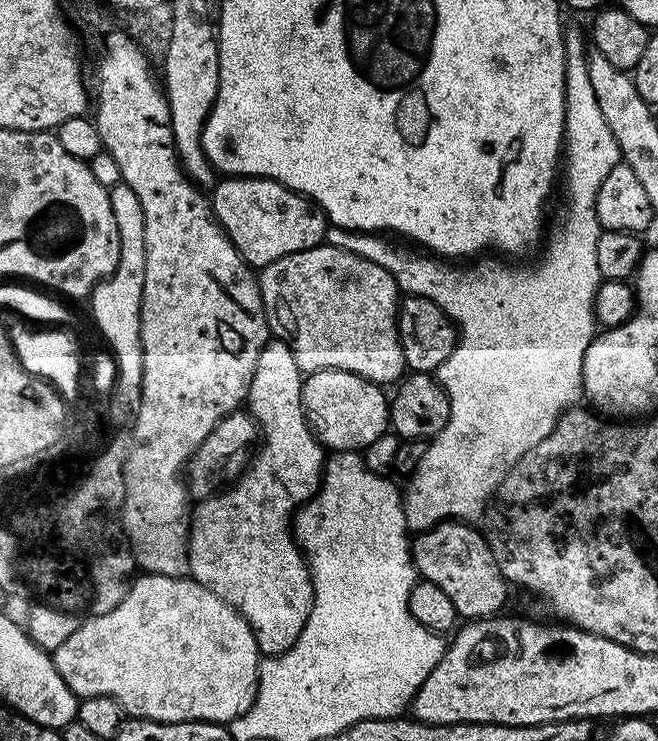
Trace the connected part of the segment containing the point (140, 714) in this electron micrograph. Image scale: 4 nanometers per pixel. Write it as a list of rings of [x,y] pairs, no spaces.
[[[184,576],[133,579],[126,598],[122,598],[110,614],[85,619],[78,630],[51,653],[58,674],[62,674],[62,682],[70,686],[77,698],[114,698],[129,717],[141,720],[160,720],[164,724],[205,720],[227,725],[246,714],[256,697],[256,679],[262,659],[260,647],[247,622],[222,602],[218,594],[211,592],[207,584],[196,580],[187,580]]]

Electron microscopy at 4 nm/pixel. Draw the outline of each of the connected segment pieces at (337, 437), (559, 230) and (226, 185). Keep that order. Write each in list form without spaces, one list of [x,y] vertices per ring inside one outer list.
[[[327,368],[321,372],[310,372],[303,377],[304,385],[302,386],[302,402],[304,403],[304,414],[308,417],[308,423],[315,435],[318,437],[321,445],[325,449],[331,450],[333,448],[336,452],[360,452],[363,453],[372,444],[378,442],[380,438],[386,435],[390,428],[390,400],[386,395],[384,397],[385,389],[373,382],[373,380],[367,380],[362,378],[358,374],[353,372],[343,372],[342,370],[334,370],[333,368]]]
[[[572,28],[563,33],[562,36],[562,52],[564,55],[564,70],[562,73],[562,173],[564,172],[564,209],[560,212],[560,217],[557,218],[556,221],[553,222],[552,228],[553,232],[549,234],[548,241],[544,244],[544,253],[541,254],[540,257],[536,260],[536,265],[533,268],[523,268],[520,264],[503,264],[500,260],[484,260],[488,258],[480,258],[475,262],[469,263],[472,264],[469,268],[451,268],[451,263],[441,262],[439,259],[431,258],[432,260],[422,260],[420,258],[416,258],[414,256],[410,256],[408,254],[404,254],[402,252],[398,252],[386,239],[383,235],[380,234],[369,234],[366,232],[350,232],[347,228],[337,228],[335,226],[329,227],[326,232],[326,243],[330,246],[334,246],[338,250],[346,250],[350,254],[354,254],[358,258],[366,258],[370,262],[374,262],[378,266],[382,266],[382,270],[386,270],[391,276],[394,278],[394,282],[396,283],[397,289],[404,296],[421,296],[422,298],[430,298],[430,302],[434,302],[437,306],[440,307],[443,312],[446,313],[452,320],[452,323],[456,326],[456,331],[458,333],[456,337],[456,349],[450,354],[450,358],[446,358],[446,362],[442,362],[442,366],[436,369],[434,375],[436,381],[441,384],[444,388],[444,392],[448,395],[448,401],[450,402],[450,418],[447,420],[446,426],[442,431],[436,436],[433,441],[432,446],[435,447],[434,450],[434,470],[426,484],[426,488],[424,490],[424,496],[426,498],[426,510],[429,516],[433,519],[434,522],[448,522],[451,520],[460,520],[463,518],[468,518],[470,514],[476,514],[482,511],[488,504],[488,502],[495,496],[496,492],[503,486],[504,482],[507,480],[508,476],[517,468],[518,464],[530,453],[533,454],[543,445],[545,440],[551,435],[555,426],[560,420],[560,415],[564,412],[567,412],[569,408],[573,407],[577,403],[576,399],[581,399],[582,393],[584,391],[584,378],[583,378],[583,370],[584,370],[584,359],[586,358],[586,350],[590,346],[590,342],[597,335],[598,325],[596,323],[596,292],[599,290],[602,277],[600,275],[600,271],[598,270],[598,254],[596,251],[598,250],[598,238],[600,237],[600,233],[602,231],[600,223],[598,222],[598,214],[596,213],[596,199],[598,198],[598,190],[602,186],[602,182],[606,182],[606,174],[610,174],[610,170],[614,170],[614,166],[618,163],[621,163],[622,157],[620,155],[620,147],[618,146],[618,142],[614,142],[614,134],[610,134],[610,126],[606,126],[606,118],[602,118],[602,110],[598,110],[598,98],[594,96],[594,86],[590,86],[590,74],[588,73],[588,57],[586,55],[586,40],[580,37],[580,32],[576,28]]]
[[[229,176],[227,178],[221,179],[219,183],[217,183],[215,187],[211,189],[210,203],[212,206],[212,214],[216,223],[219,224],[221,228],[223,228],[225,234],[230,238],[230,242],[238,250],[240,257],[242,257],[245,262],[250,262],[251,267],[256,270],[264,269],[265,266],[274,263],[275,260],[282,258],[283,256],[289,256],[295,252],[301,252],[307,248],[316,247],[317,244],[321,243],[322,237],[326,232],[325,217],[322,215],[320,209],[317,208],[316,205],[313,204],[307,196],[299,192],[294,192],[291,188],[285,188],[284,185],[279,184],[277,180],[270,180],[262,176]]]

